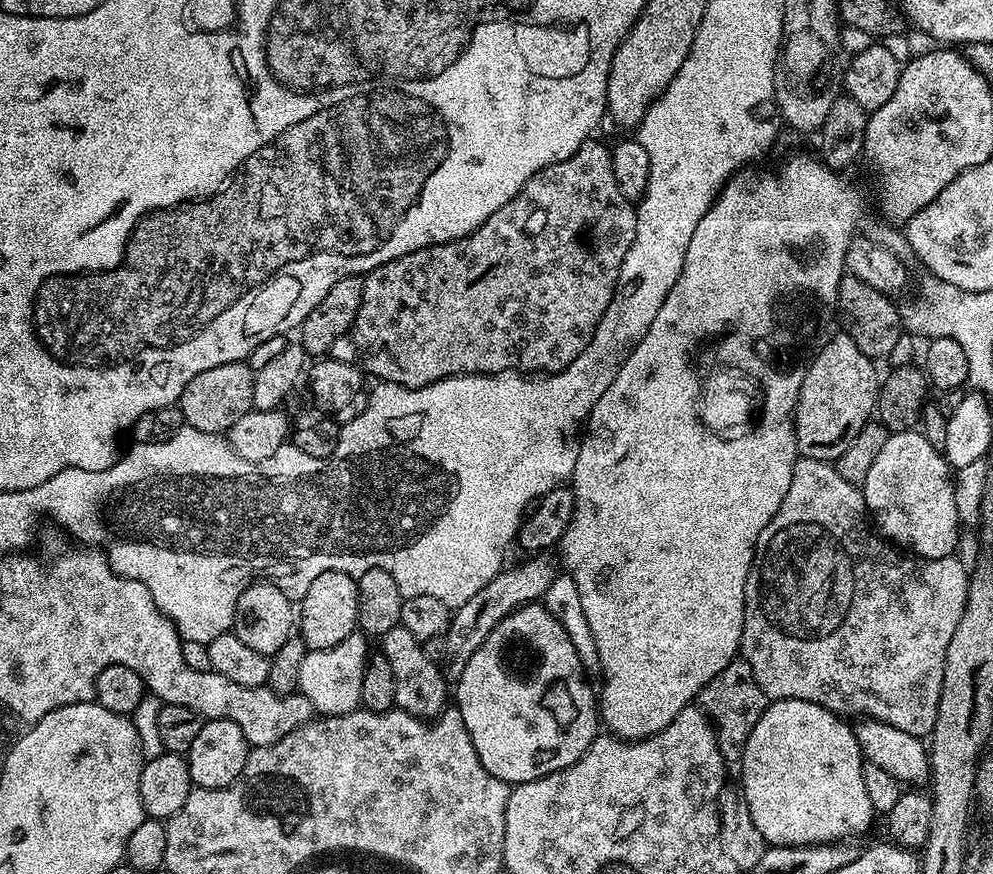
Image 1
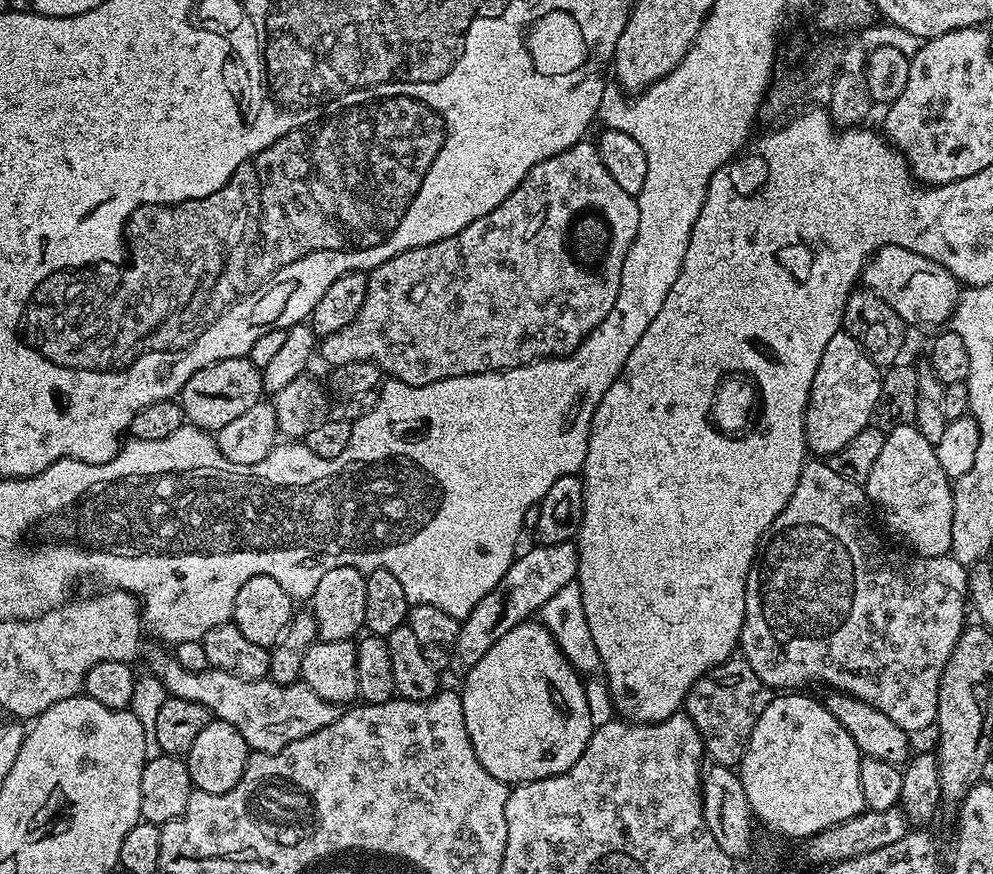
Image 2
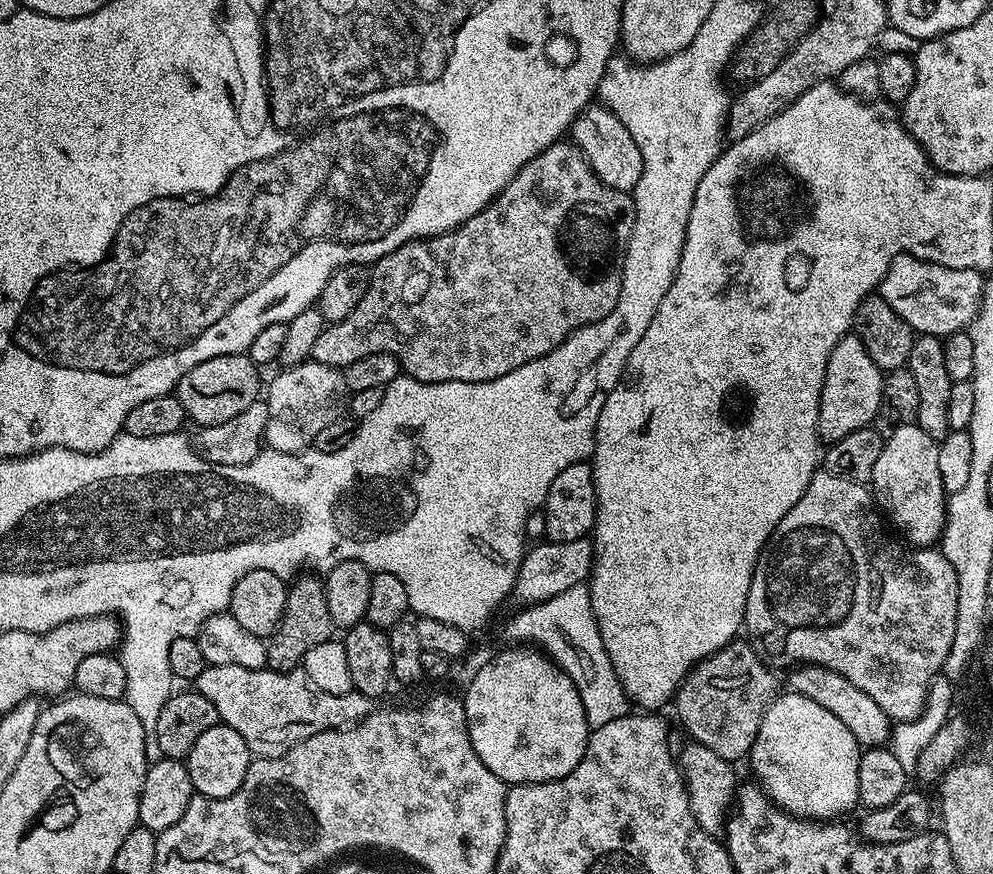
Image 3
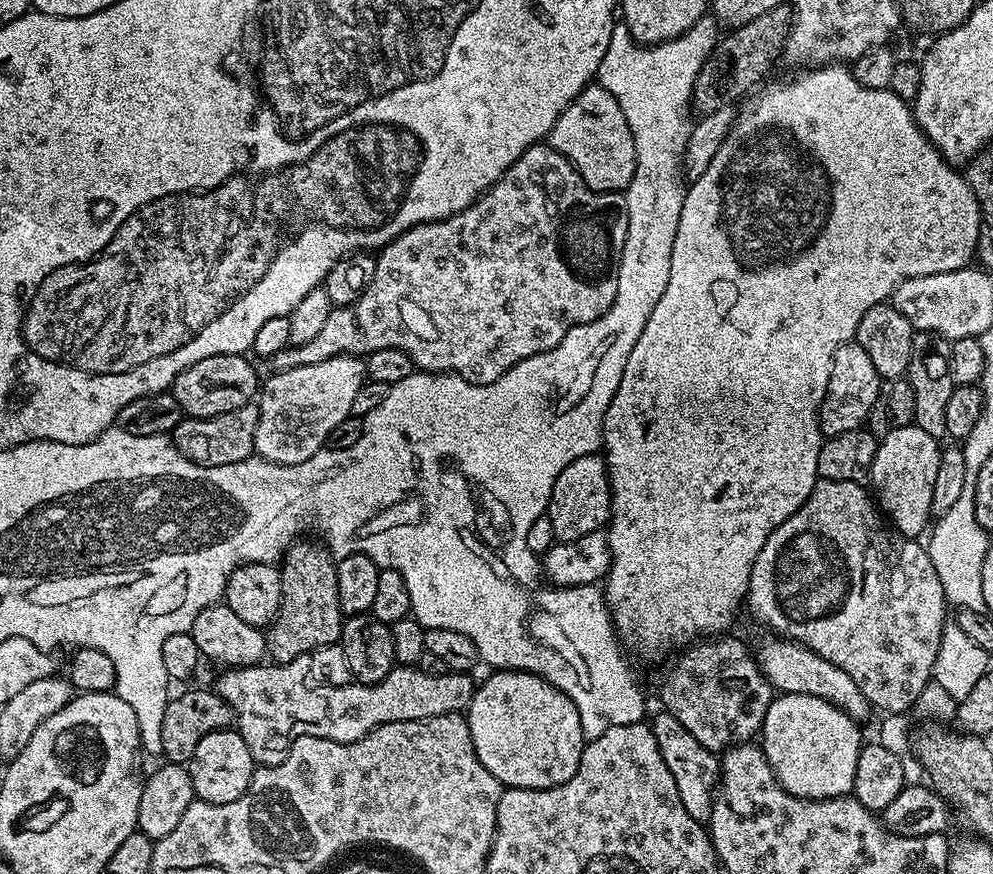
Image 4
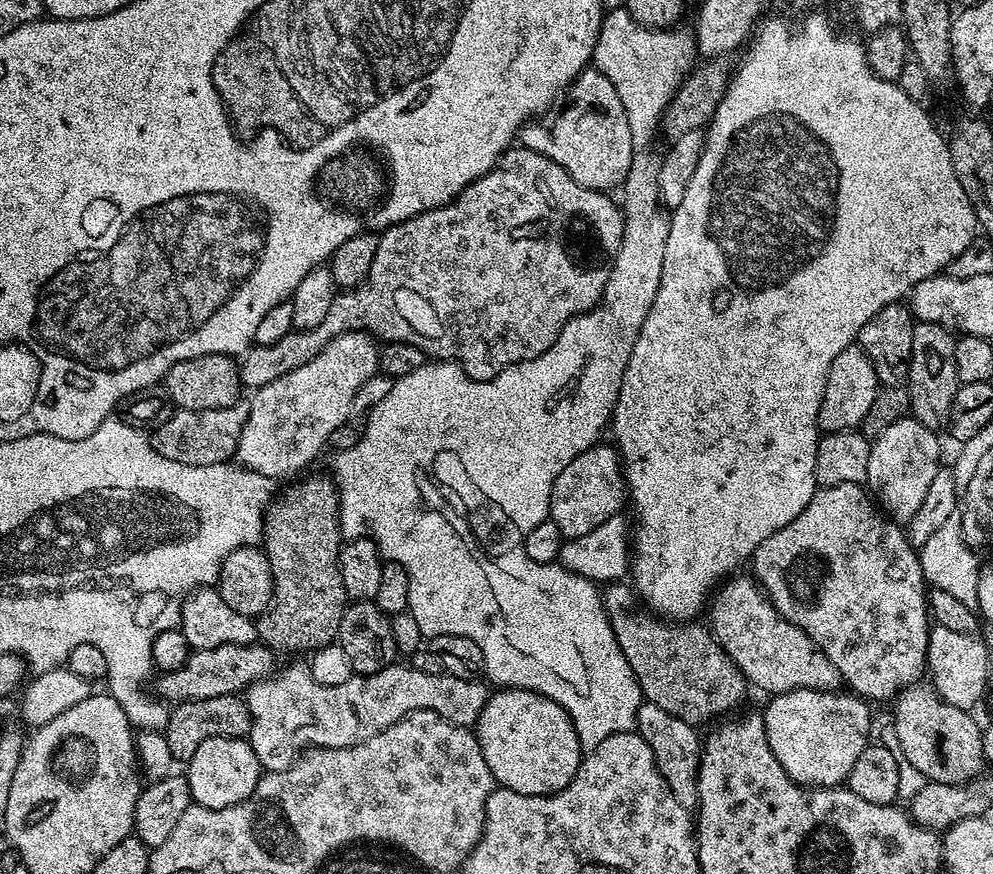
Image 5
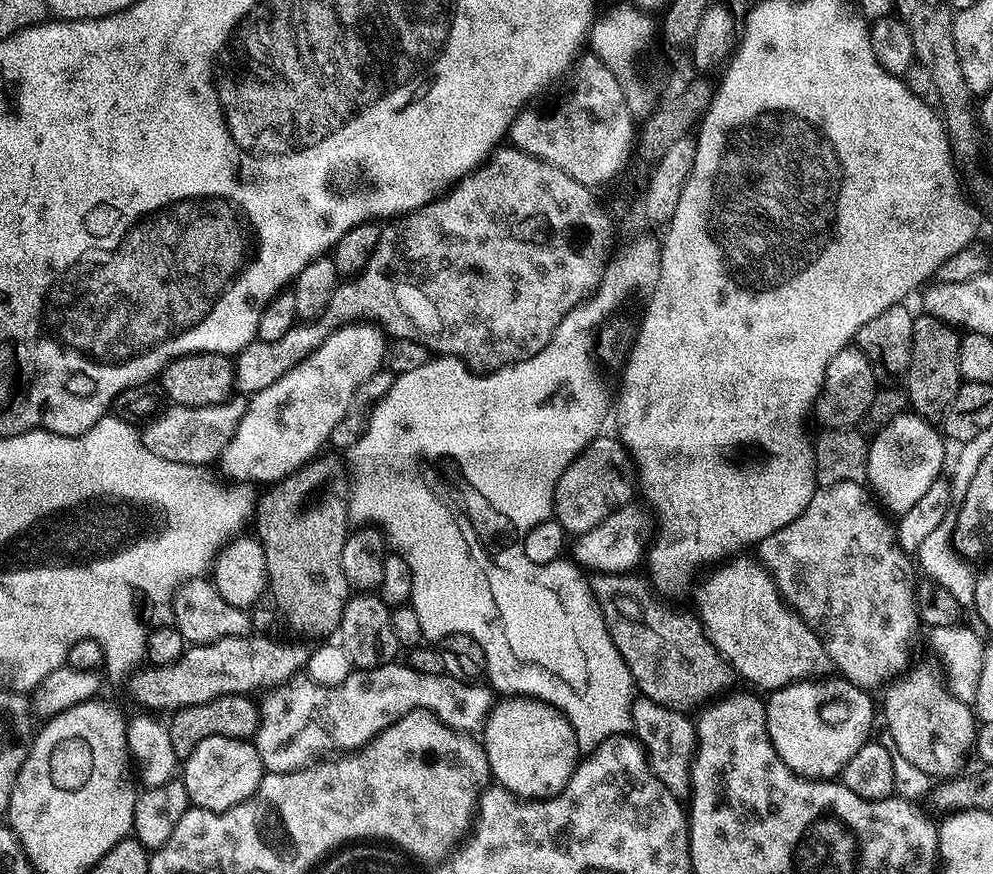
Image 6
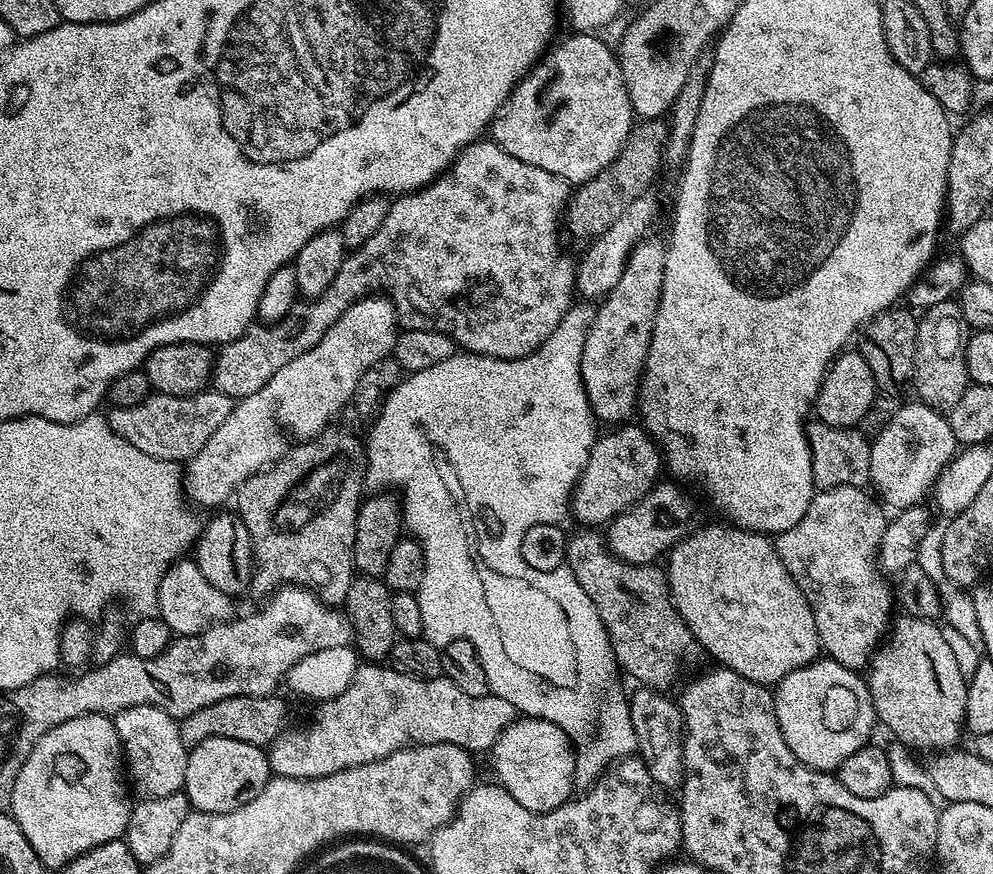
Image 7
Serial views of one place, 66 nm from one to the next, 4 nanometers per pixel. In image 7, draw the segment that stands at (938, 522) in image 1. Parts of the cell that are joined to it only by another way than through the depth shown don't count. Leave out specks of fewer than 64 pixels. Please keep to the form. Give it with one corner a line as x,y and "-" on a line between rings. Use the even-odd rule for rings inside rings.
911,402
905,406
897,407
894,418
871,441
870,450
870,484
878,493
879,499
889,509
901,510
914,507
921,503
923,496
933,491
936,480
942,474
942,470
958,451
958,445
954,438
954,430
950,430
950,422
943,411
931,408
919,402

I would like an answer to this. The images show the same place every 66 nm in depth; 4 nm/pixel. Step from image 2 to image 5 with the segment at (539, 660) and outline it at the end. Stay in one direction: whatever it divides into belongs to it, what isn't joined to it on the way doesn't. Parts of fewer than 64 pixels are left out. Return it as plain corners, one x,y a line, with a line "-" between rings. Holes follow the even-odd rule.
500,688
489,695
474,725
493,781
527,796
552,796
574,778
582,759
578,734
558,702
525,688

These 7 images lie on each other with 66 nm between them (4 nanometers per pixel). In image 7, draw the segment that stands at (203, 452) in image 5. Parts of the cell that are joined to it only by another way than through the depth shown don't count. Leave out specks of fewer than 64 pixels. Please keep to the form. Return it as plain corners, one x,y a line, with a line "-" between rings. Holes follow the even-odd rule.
205,390
196,396
153,394
138,406
112,408
106,419
119,436
126,438
130,446
142,450
142,454
150,454
150,458
159,460
187,462
195,458
206,442
210,442
214,430
218,430
218,426
230,418
233,407
233,397
215,390

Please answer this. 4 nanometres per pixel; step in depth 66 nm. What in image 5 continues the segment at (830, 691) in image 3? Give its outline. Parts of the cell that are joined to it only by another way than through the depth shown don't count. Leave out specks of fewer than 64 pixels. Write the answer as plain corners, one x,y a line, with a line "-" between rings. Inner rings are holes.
733,575
725,579
719,585
718,591
711,597
710,612
712,608
712,624
710,631
718,643
724,647
724,652
742,670
745,680
753,689
761,688
767,694
779,694
781,692
793,692
799,688
809,688
819,692
830,692
841,687
842,681
838,674
838,666
822,654
822,650
812,639
772,605
768,599
768,593
760,587
759,583
751,575

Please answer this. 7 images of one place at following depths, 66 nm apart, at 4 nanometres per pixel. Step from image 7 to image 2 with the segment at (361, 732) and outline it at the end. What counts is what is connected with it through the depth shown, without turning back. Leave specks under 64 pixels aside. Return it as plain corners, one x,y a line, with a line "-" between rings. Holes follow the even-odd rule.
171,655
158,657
152,668
160,675
159,683
168,696
186,698
186,702
206,706
215,719
230,722
230,726
242,734
252,752
282,750
282,746
314,734
322,730
322,726
330,726
330,722
337,720
341,714
337,705
326,702
326,698
318,698
318,694
314,694
314,690
303,682
275,684
267,678
247,680
211,666
201,672
191,672
182,670
182,666
178,666

